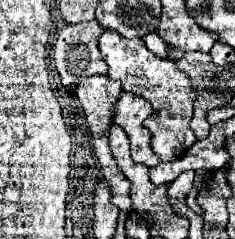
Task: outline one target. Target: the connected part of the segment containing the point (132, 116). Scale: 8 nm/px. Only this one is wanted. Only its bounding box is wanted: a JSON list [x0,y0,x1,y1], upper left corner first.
[114,92,160,168]

